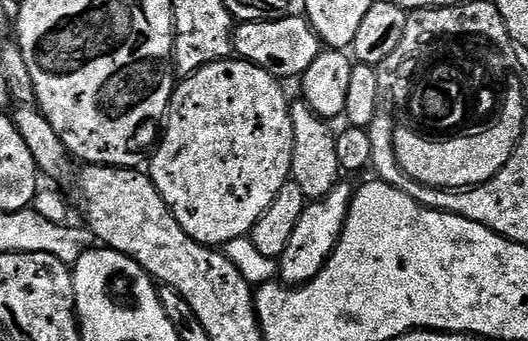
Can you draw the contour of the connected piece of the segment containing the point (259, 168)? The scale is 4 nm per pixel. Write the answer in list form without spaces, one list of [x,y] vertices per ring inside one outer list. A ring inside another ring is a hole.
[[[237,57],[221,59],[218,63],[210,63],[207,67],[201,67],[196,74],[185,76],[175,86],[174,95],[170,99],[170,109],[164,120],[164,130],[161,132],[160,142],[153,148],[152,158],[148,163],[148,174],[156,185],[160,197],[164,197],[168,209],[184,229],[184,233],[188,233],[188,237],[192,237],[197,243],[218,249],[231,243],[234,239],[249,236],[256,221],[260,221],[260,217],[266,212],[268,205],[272,205],[276,193],[280,193],[282,186],[291,178],[290,166],[294,148],[292,117],[290,116],[290,103],[288,98],[286,99],[285,93],[282,92],[281,86],[283,87],[283,84],[275,76],[269,75],[264,69]]]

